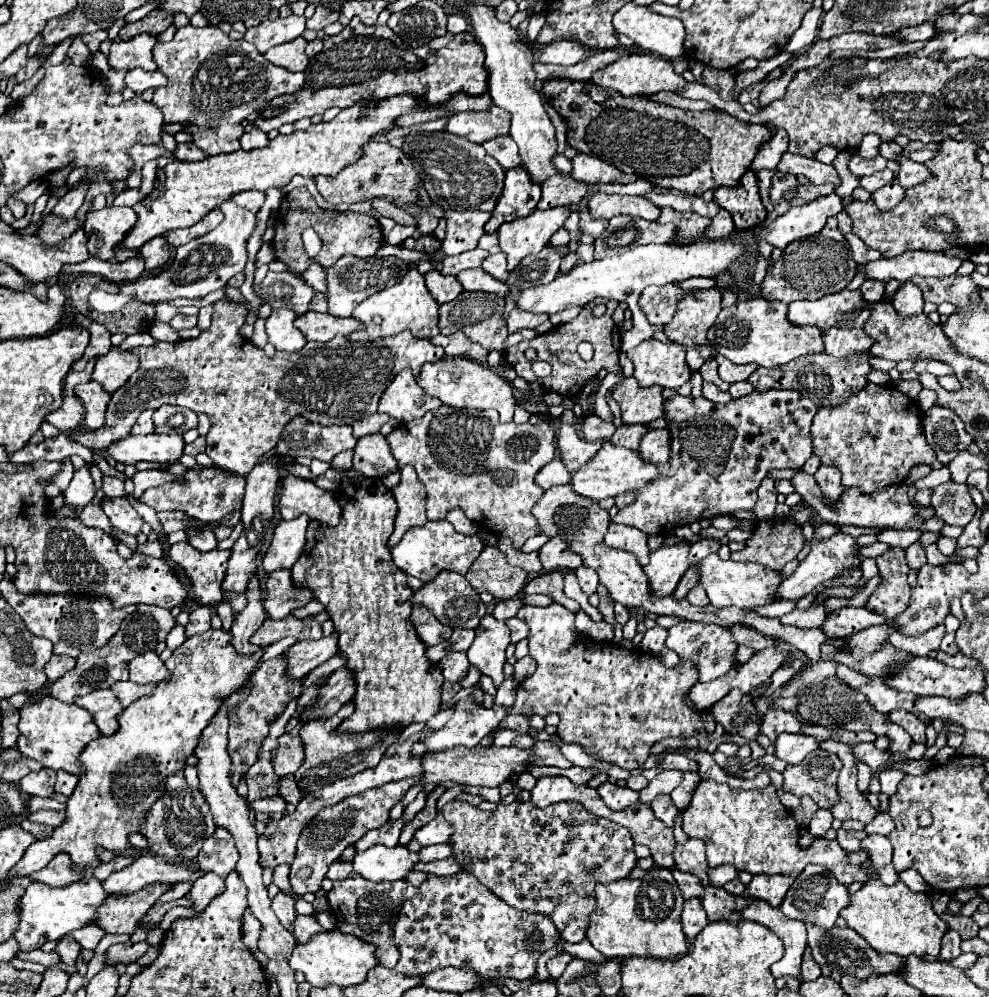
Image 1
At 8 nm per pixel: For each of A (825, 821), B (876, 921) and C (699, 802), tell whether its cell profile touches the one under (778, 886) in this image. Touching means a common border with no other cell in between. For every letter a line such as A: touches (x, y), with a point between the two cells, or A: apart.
A: apart
B: apart
C: touches (775, 874)

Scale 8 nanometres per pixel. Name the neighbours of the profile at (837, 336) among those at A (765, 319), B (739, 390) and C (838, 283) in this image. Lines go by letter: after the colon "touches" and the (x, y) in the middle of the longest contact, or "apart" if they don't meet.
A: touches (823, 342)
B: apart
C: apart

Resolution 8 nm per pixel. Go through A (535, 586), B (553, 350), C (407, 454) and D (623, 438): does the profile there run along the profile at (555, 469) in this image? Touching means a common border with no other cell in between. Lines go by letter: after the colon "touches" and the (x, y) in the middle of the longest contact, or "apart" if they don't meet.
A: apart
B: apart
C: touches (541, 469)
D: apart

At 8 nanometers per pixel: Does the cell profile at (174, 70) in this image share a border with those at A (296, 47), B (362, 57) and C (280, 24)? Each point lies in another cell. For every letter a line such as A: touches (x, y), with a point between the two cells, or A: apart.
A: touches (280, 66)
B: touches (290, 93)
C: touches (254, 46)

